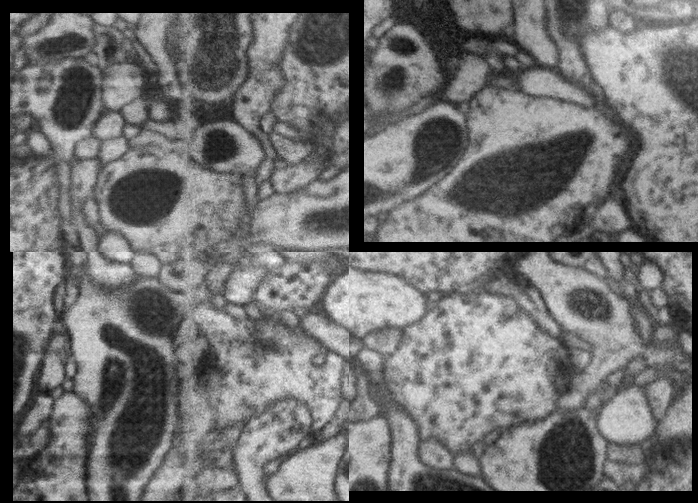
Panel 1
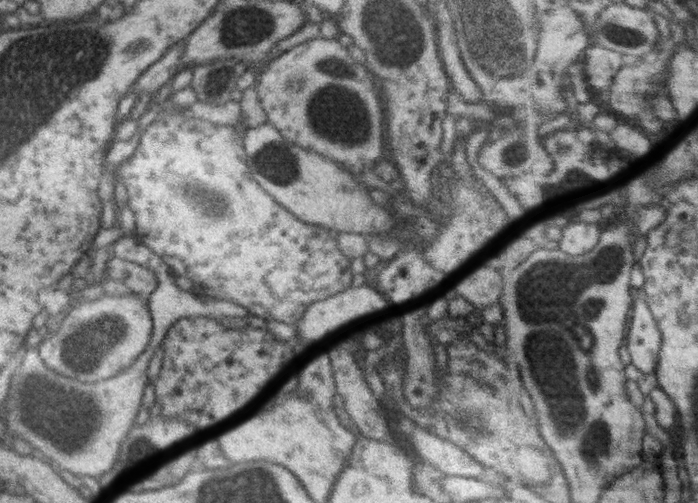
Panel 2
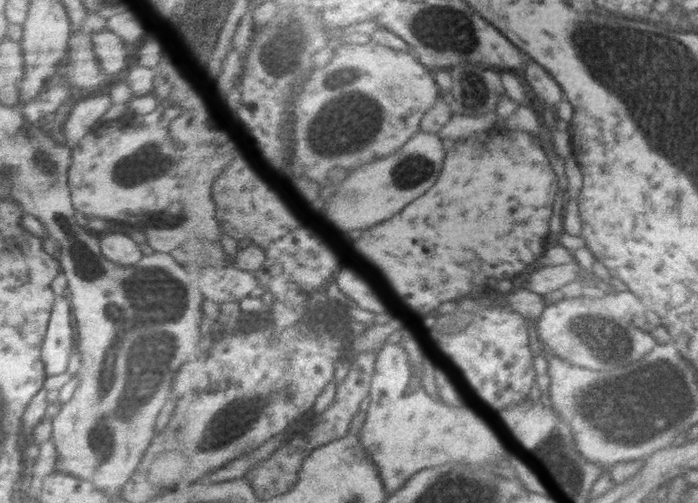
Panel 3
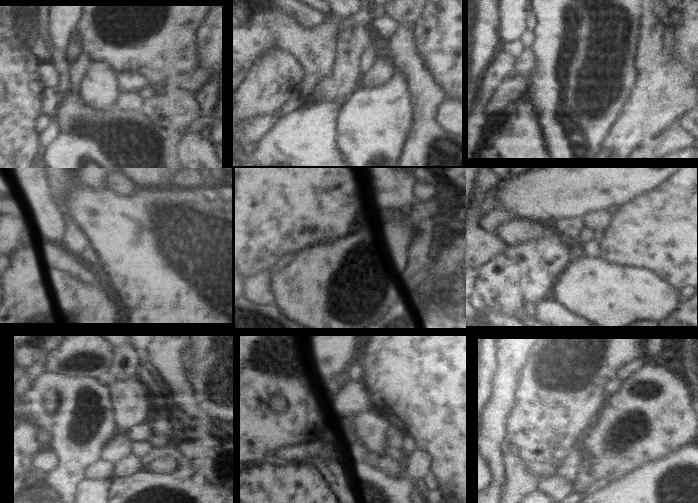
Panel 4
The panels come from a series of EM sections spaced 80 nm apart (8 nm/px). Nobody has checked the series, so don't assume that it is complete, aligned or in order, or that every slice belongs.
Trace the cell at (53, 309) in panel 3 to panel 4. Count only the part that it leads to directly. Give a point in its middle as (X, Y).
(510, 10)

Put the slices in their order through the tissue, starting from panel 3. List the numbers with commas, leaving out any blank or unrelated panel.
3, 2, 4, 1

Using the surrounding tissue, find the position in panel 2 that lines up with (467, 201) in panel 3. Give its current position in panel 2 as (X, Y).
(214, 192)

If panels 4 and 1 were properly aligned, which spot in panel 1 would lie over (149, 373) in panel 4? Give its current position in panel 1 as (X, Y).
(137, 52)

